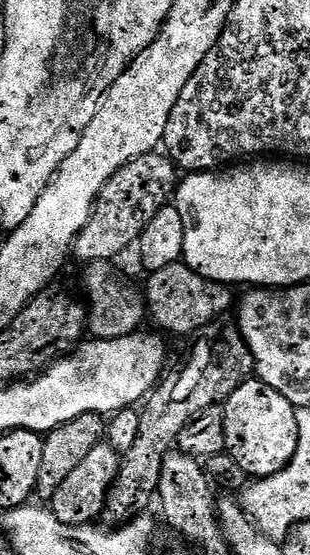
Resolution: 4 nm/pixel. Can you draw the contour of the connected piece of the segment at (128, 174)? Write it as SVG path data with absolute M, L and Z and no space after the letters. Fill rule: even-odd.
M164 152L144 153L133 161L128 161L103 187L93 205L91 219L83 227L77 240L73 242L72 256L77 256L81 263L100 261L108 263L120 253L134 248L140 242L141 233L147 223L164 205L170 204L179 184L179 170Z

